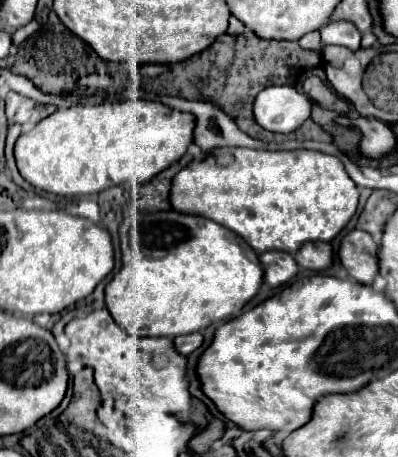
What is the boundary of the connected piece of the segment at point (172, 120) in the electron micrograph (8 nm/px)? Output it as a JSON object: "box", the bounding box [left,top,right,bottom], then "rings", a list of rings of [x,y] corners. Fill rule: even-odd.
{"box":[16,100,192,196],"rings":[[[126,100],[104,102],[94,106],[74,106],[58,110],[52,116],[40,120],[30,132],[24,132],[16,140],[16,164],[20,174],[38,190],[58,196],[82,196],[96,194],[124,182],[146,184],[156,174],[178,162],[192,144],[192,114],[176,112],[160,102],[150,100]]]}

